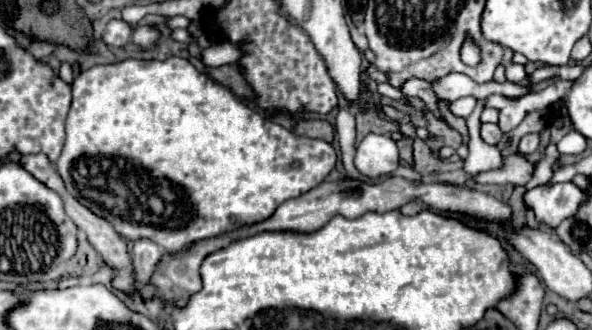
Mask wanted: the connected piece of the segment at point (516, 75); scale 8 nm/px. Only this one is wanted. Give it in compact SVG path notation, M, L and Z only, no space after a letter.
M504 50L504 66L506 66L506 80L508 82L522 82L526 78L526 72L524 72L524 66L518 66L518 64L512 64L512 50Z

